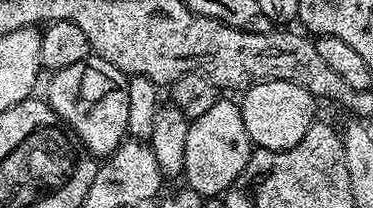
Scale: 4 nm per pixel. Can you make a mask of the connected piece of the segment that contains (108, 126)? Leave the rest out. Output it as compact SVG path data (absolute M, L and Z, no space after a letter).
M90 54L74 66L51 73L46 99L57 114L72 130L73 136L83 144L93 157L107 158L128 136L126 113L130 108L128 77L119 72L110 62Z

